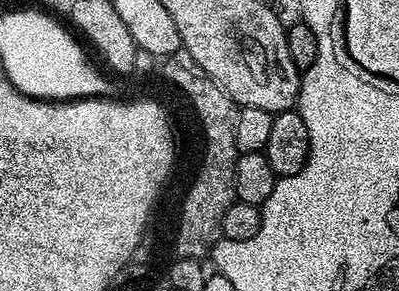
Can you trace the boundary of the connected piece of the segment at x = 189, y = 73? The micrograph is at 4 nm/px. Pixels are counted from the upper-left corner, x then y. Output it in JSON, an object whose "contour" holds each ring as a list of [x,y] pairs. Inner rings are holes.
{"contour":[[[181,48],[172,55],[165,57],[162,71],[170,81],[176,85],[177,91],[188,91],[192,94],[196,107],[200,110],[200,117],[208,130],[208,155],[204,162],[203,173],[188,198],[182,218],[183,230],[180,234],[179,251],[191,258],[204,260],[217,242],[221,241],[222,216],[226,216],[226,208],[237,201],[234,188],[234,168],[238,151],[234,144],[234,120],[238,109],[232,97],[211,78],[204,69],[196,63],[190,52]]]}

